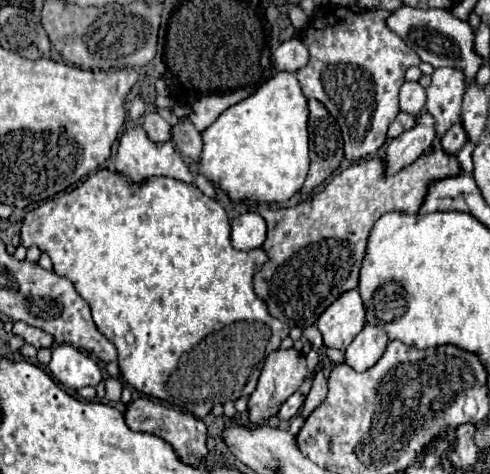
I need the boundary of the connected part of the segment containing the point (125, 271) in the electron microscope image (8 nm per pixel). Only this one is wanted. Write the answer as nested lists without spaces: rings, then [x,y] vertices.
[[[96,171],[90,175],[82,185],[78,185],[72,191],[66,191],[44,205],[32,209],[26,213],[22,221],[22,231],[20,231],[22,245],[26,249],[38,247],[42,253],[46,253],[52,263],[54,263],[54,273],[60,277],[66,277],[74,283],[76,291],[90,303],[92,317],[96,327],[104,337],[108,337],[116,351],[118,351],[118,365],[120,365],[120,375],[122,379],[136,387],[138,391],[156,397],[160,401],[168,401],[178,405],[182,411],[190,411],[194,417],[204,417],[212,411],[216,403],[226,403],[226,401],[236,401],[246,395],[244,387],[252,379],[252,375],[262,367],[264,359],[268,353],[276,351],[280,347],[280,341],[288,337],[290,327],[286,323],[280,323],[278,319],[272,319],[268,315],[268,309],[264,307],[264,301],[260,301],[252,289],[252,275],[256,269],[260,269],[266,263],[266,253],[262,249],[252,249],[252,251],[236,251],[230,245],[230,223],[228,215],[222,209],[222,205],[210,197],[206,197],[196,185],[188,185],[184,181],[168,179],[168,177],[152,177],[142,183],[132,183],[126,179],[126,175],[116,173],[116,171]]]

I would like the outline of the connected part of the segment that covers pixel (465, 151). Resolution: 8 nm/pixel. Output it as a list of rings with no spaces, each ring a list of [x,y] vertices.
[[[466,143],[462,147],[462,151],[456,155],[458,163],[460,163],[460,169],[464,175],[472,175],[472,143]]]

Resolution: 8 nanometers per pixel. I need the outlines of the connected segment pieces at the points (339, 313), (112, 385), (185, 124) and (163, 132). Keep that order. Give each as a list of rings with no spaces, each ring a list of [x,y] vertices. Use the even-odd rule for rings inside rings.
[[[350,289],[342,293],[316,321],[318,331],[324,337],[326,347],[346,349],[348,343],[362,331],[366,323],[364,305],[360,293]]]
[[[108,377],[106,379],[106,399],[120,401],[120,393],[122,393],[122,383],[114,377]]]
[[[184,119],[172,127],[172,141],[174,141],[176,149],[180,149],[182,155],[188,155],[190,159],[198,161],[200,151],[202,151],[200,133],[188,119]]]
[[[150,111],[144,115],[144,129],[148,131],[148,137],[156,143],[164,143],[170,139],[170,125],[166,119],[162,119],[156,111]]]

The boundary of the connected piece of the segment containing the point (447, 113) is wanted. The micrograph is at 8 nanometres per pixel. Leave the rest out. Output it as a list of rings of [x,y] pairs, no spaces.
[[[442,67],[434,71],[432,85],[428,87],[426,111],[434,117],[436,136],[426,153],[430,153],[440,143],[442,135],[454,123],[460,121],[460,107],[462,107],[464,91],[466,91],[466,77],[462,69]]]

